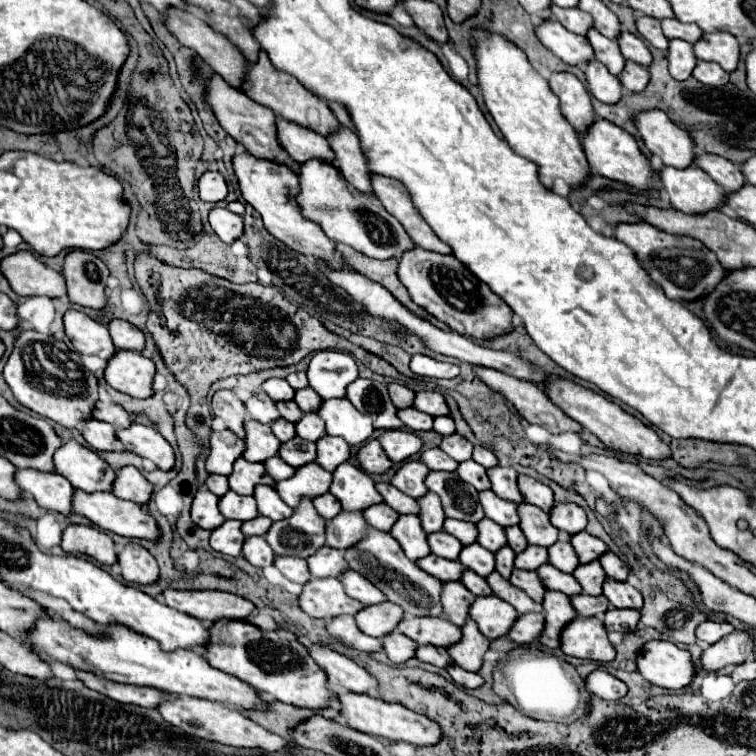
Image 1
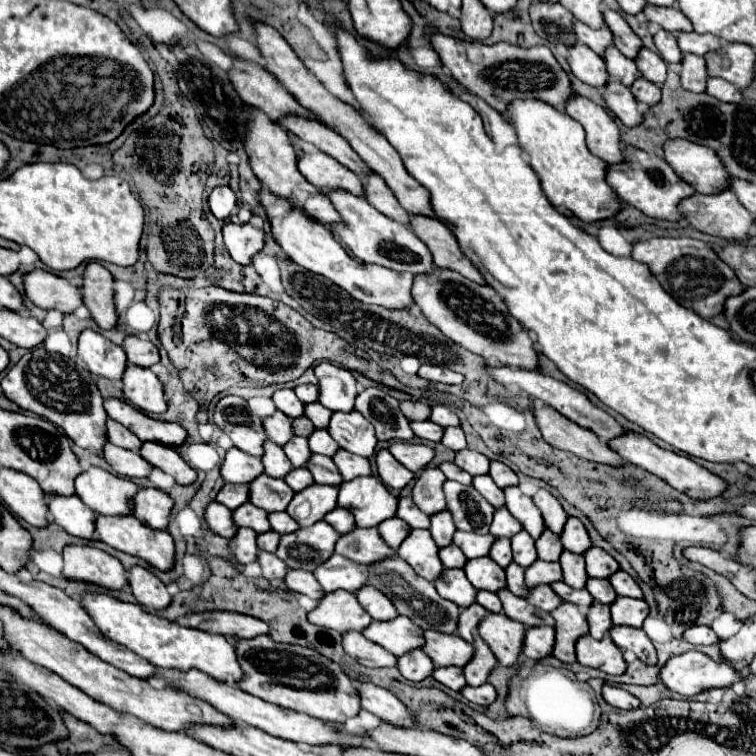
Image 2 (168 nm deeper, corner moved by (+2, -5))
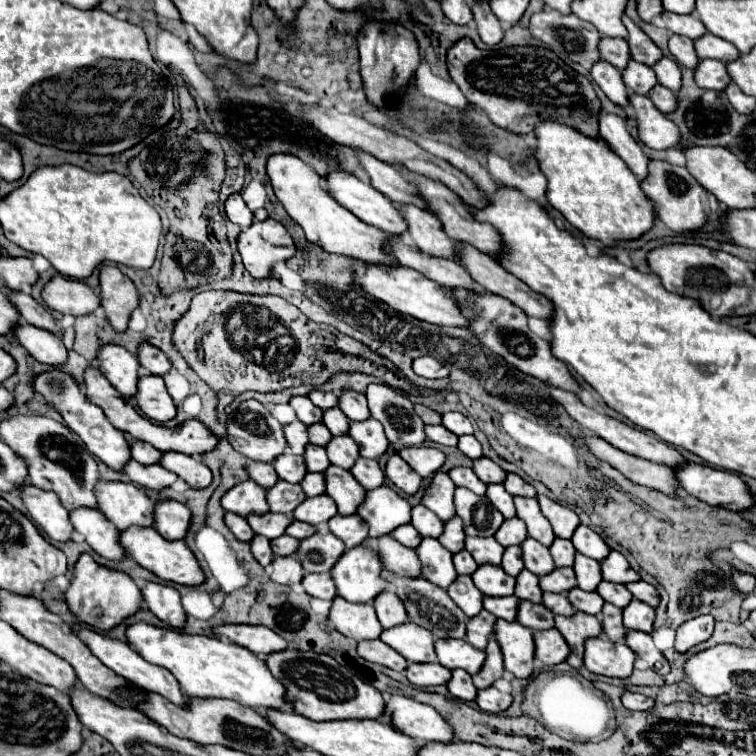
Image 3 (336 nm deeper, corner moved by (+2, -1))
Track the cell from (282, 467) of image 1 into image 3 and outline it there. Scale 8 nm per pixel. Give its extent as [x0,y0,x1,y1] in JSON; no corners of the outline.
[301,473,325,497]

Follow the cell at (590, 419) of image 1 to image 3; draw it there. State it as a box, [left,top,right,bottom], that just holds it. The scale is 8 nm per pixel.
[675,463,755,511]

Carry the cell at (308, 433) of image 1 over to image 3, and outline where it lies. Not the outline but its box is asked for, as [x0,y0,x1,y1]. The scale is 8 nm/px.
[329,437,359,469]

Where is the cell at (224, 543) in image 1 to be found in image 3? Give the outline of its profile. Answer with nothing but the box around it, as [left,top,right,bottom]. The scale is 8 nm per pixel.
[251,535,273,567]

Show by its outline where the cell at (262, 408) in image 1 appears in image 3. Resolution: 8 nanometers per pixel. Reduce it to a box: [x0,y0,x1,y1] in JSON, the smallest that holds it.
[285,421,309,455]

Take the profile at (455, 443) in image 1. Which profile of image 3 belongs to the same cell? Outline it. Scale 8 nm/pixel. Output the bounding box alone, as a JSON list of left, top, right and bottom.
[473,457,505,483]

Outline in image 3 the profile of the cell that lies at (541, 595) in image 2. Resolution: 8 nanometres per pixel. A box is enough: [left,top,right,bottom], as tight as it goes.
[543,593,575,617]

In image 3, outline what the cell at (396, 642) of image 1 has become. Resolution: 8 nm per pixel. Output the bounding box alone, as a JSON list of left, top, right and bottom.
[405,663,451,687]

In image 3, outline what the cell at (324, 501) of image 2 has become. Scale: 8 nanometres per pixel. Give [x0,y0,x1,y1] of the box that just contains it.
[293,495,337,525]

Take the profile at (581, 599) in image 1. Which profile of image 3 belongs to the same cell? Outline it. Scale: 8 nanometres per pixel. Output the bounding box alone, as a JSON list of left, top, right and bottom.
[601,603,625,641]

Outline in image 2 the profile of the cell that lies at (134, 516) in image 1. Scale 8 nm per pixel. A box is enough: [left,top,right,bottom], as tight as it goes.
[95,515,175,571]

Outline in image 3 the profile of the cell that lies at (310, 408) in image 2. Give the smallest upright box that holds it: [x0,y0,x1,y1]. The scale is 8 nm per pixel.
[323,407,349,435]

